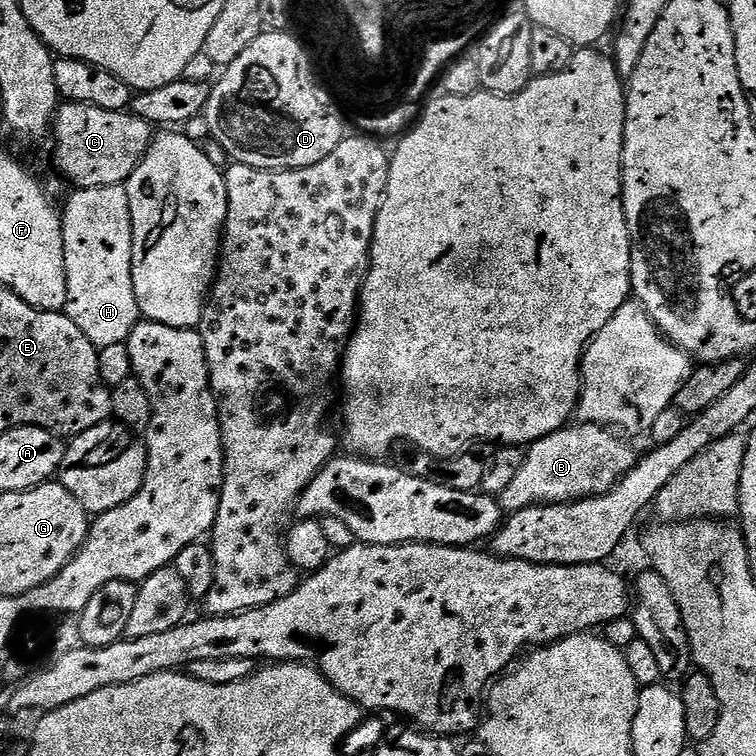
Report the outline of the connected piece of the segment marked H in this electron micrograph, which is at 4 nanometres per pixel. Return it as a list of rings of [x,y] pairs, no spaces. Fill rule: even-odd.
[[[124,184],[76,188],[64,208],[66,306],[64,311],[97,349],[127,342],[142,317],[132,277],[132,219]]]

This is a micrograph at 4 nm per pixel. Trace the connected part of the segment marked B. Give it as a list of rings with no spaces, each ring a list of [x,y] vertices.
[[[575,424],[527,445],[514,479],[498,497],[505,513],[529,508],[531,504],[570,504],[574,500],[601,496],[635,466],[638,452],[620,437],[623,435],[603,424]]]

